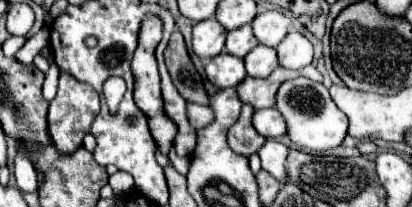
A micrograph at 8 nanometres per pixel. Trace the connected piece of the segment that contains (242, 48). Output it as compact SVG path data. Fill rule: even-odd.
M250 24L228 32L228 40L226 40L226 52L228 54L244 58L256 46L258 46L258 42L256 42L256 36L252 34L252 26Z

